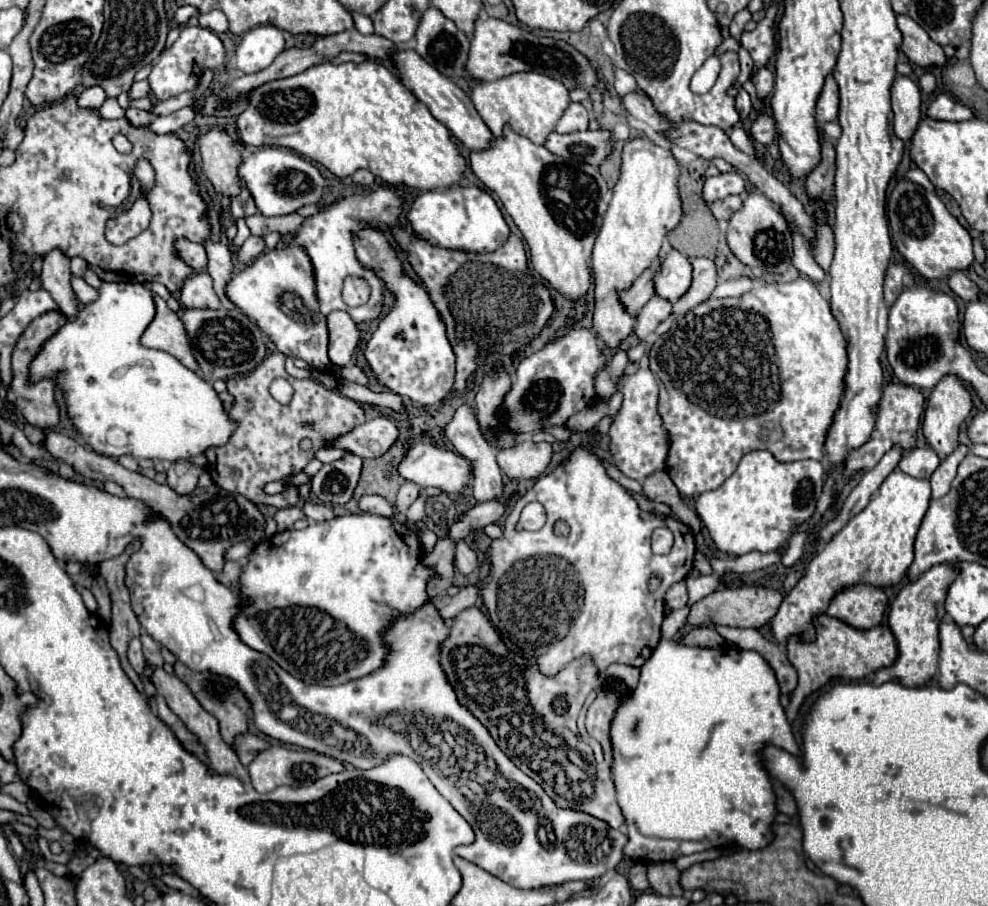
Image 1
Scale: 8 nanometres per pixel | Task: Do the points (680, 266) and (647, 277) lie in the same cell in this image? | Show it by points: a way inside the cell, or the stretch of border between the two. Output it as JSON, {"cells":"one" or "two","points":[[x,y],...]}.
{"cells":"two","points":[[656,295],[654,279],[661,264],[665,261],[668,250]]}

